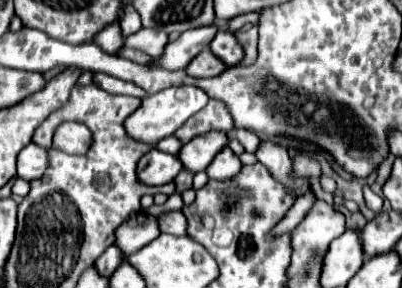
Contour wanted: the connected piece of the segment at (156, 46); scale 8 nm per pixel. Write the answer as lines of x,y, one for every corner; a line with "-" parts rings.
139,29
137,33
125,37
125,47
133,47
133,49
139,49
151,57
159,57
163,47
167,45
169,37
159,31
159,29

